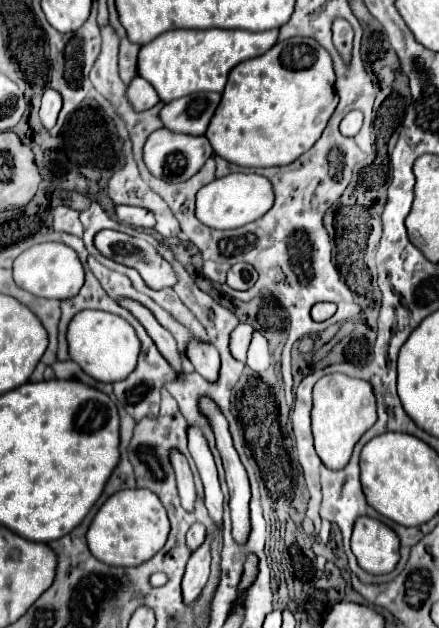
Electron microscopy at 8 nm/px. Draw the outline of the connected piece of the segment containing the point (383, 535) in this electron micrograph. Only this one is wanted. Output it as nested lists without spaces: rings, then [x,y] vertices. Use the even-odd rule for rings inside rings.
[[[360,516],[360,520],[356,520],[352,530],[352,552],[366,572],[392,572],[400,560],[398,546],[396,532],[380,520],[370,516]]]

